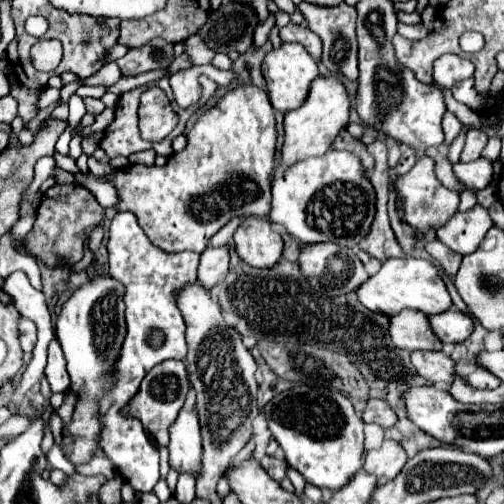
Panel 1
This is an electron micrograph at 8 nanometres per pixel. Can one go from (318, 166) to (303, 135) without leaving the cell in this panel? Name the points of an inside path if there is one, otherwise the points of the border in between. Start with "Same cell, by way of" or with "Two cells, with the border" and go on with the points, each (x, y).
Two cells, with the border (283, 170), (287, 170), (297, 161), (325, 155), (332, 148)

